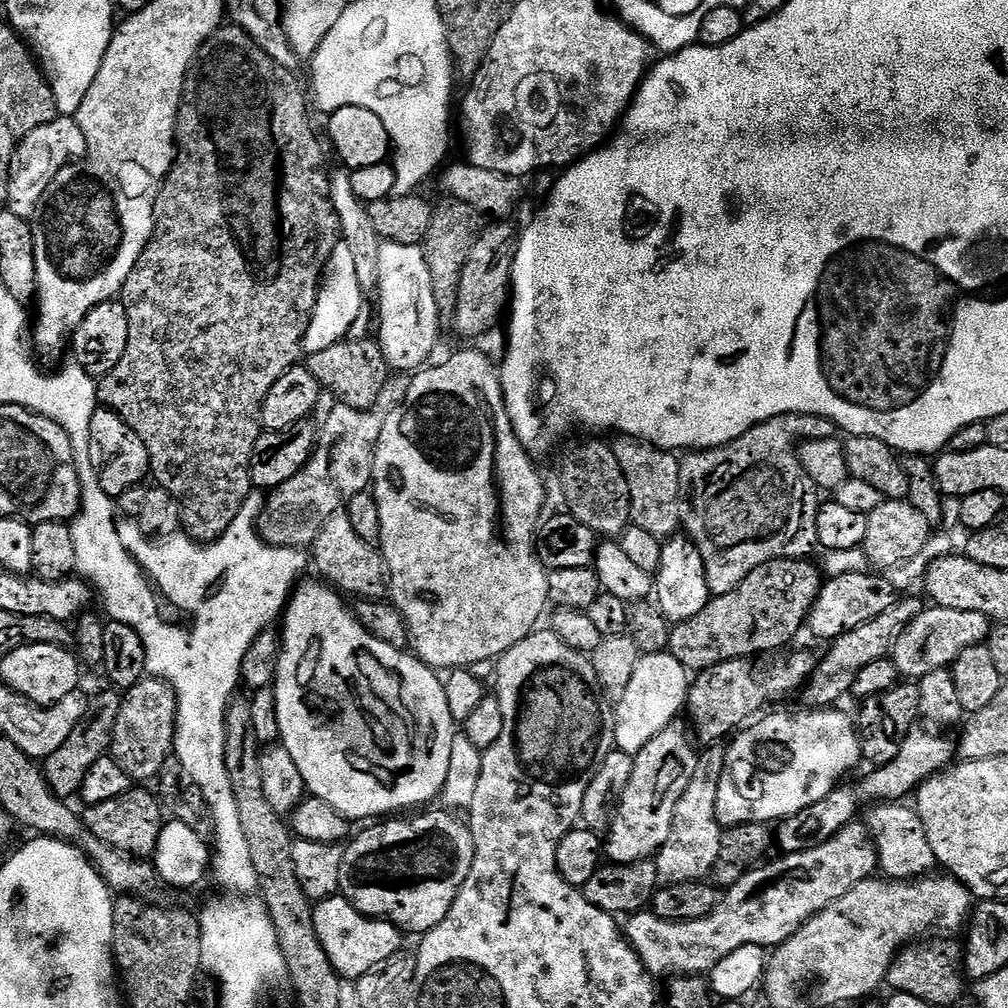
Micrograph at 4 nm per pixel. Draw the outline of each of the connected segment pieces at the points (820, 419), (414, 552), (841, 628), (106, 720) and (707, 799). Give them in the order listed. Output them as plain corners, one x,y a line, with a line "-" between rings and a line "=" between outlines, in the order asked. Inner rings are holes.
782,414
781,416
770,418
761,424
755,424
749,432
742,434
742,438
734,438
734,442
730,442
726,446
696,450
681,459
680,499
678,501
680,506
680,522
688,539
694,542
698,554
702,554
702,562
706,570
706,582
708,583
709,593
712,596
730,594
730,590
734,590
734,586
738,586
738,582
742,582
742,578
746,578
746,574
750,574
750,570
754,570
766,562
781,558
785,560
803,560
811,557
813,555
812,551
817,551
818,510
822,503
822,497
820,497
821,493
818,491
816,483
810,478
810,474
806,474
806,470
802,470
802,462
798,455
798,442
833,438
837,435
837,432
836,423
825,416
819,416
818,414
=
456,352
449,360
435,364
417,371
411,377
412,385
404,396
404,404
408,409
405,412
387,413
384,416
384,425
376,443
370,491
376,497
378,514
382,518
382,538
378,551
384,557
390,600
403,614
404,621
408,624
411,651
430,668
455,670
476,666
472,664
480,664
483,660
492,662
505,652
509,652
514,645
537,631
539,624
536,623
539,622
544,607
549,607
548,572
536,556
538,521
541,519
540,511
544,508
544,480
540,477
539,470
532,465
533,457
528,449
522,446
522,442
514,434
504,405
504,392
500,389
497,365
495,363
492,365
480,352
-
492,420
496,423
497,434
500,435
500,492
496,489
496,432
492,429
=
872,570
838,574
821,583
820,593
806,621
807,631
812,631
818,639
825,642
837,640
842,634
854,630
854,626
862,626
862,622
870,622
878,618
878,614
886,614
886,610
890,610
897,599
898,591
894,583
884,574
=
105,689
89,697
87,712
78,722
78,726
74,726
74,734
70,734
70,738
66,738
66,742
62,742
62,746
58,746
54,754
42,761
44,781
59,800
71,801
71,796
75,797
79,793
82,782
86,782
86,773
89,772
90,766
94,766
98,758
109,755
122,696
117,689
=
720,746
705,747
697,755
694,778
690,778
690,786
686,786
686,794
678,798
678,810
674,810
670,838
666,838
654,857
656,869
665,885
700,882
712,875
712,868
720,857
722,825
716,819
716,802
718,782
724,773
725,755
725,749

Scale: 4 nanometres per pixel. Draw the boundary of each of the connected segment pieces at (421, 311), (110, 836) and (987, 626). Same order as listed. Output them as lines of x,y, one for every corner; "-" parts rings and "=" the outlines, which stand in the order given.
381,243
376,296
380,300
378,343
384,351
389,369
396,371
397,368
400,372
408,372
407,374
423,369
433,359
431,356
436,348
436,339
440,336
442,313
434,302
430,266
426,266
421,245
=
133,786
126,794
118,794
118,798
110,798
110,802
89,804
82,812
85,826
98,838
98,842
106,842
106,846
114,846
114,850
122,850
137,858
152,858
156,855
159,834
166,823
166,812
161,801
147,792
147,787
=
928,606
921,609
919,616
904,628
893,645
890,658
901,677
919,680
933,670
949,667
962,650
984,644
991,632
991,625
992,622
984,614

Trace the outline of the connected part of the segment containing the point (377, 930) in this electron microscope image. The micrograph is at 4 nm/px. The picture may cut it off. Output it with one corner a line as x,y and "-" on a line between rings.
339,894
315,901
312,913
318,942
322,942
322,950
326,950
326,958
330,958
330,966
334,966
341,981
360,980
366,970
374,970
378,962
386,962
386,958
405,947
405,937
399,928
395,928
388,920
376,920
373,916
362,915
347,898

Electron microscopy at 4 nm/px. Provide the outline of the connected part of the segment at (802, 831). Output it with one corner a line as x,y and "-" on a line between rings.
928,726
912,728
906,734
906,738
902,742
902,750
898,750
898,755
890,758
890,762
873,767
872,773
857,788
837,786
832,789
829,796
814,802
814,806
810,806
793,816
785,816
783,820
779,821
777,828
780,829
777,832
775,829
774,832
775,843
776,840
780,843
781,849
779,851
784,854
801,852
807,848
813,848
816,844
826,842
831,836
838,834
845,826
853,823
859,817
856,815
859,814
864,800
900,802
905,799
903,796
911,797
925,780
943,773
953,763
953,741
951,744
946,737
939,736
939,734
944,735

